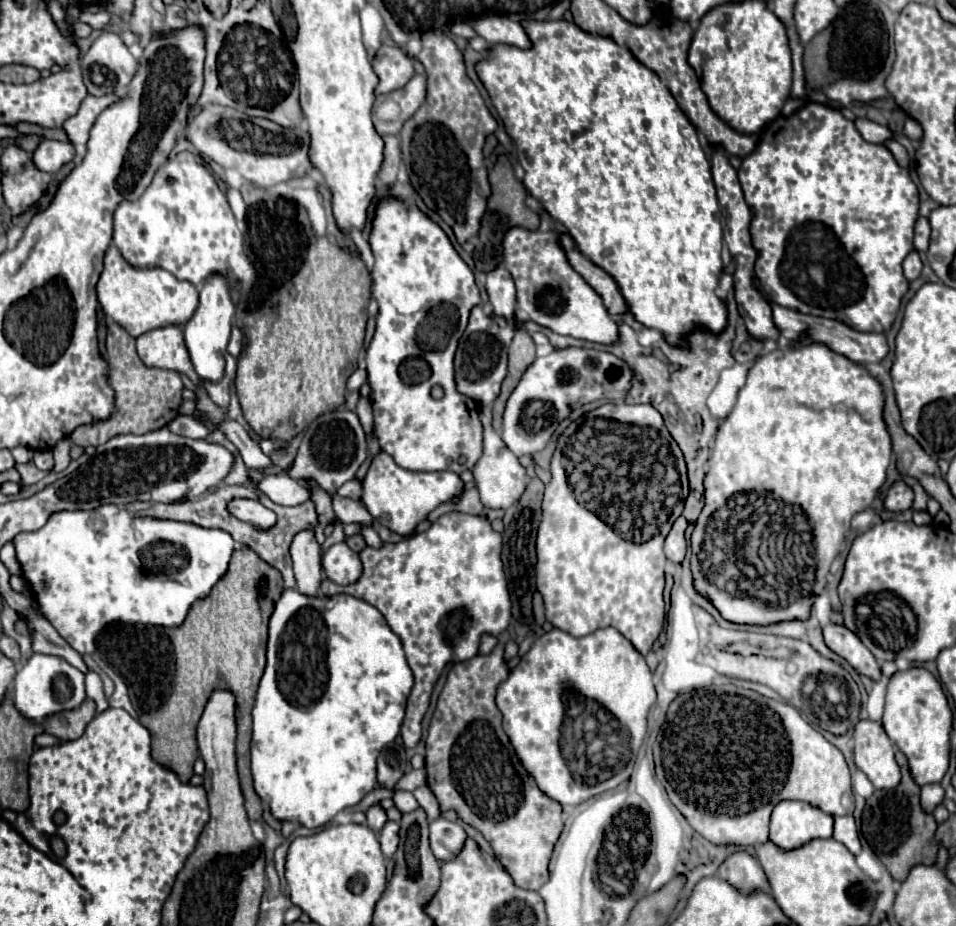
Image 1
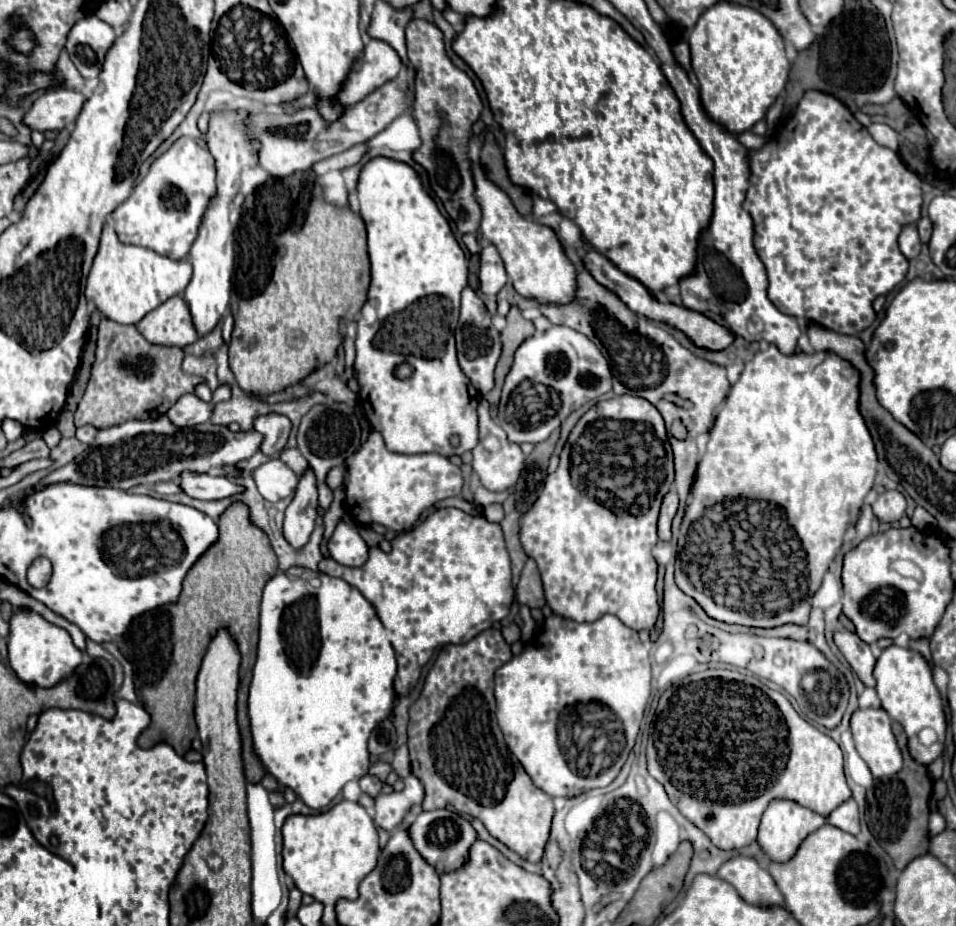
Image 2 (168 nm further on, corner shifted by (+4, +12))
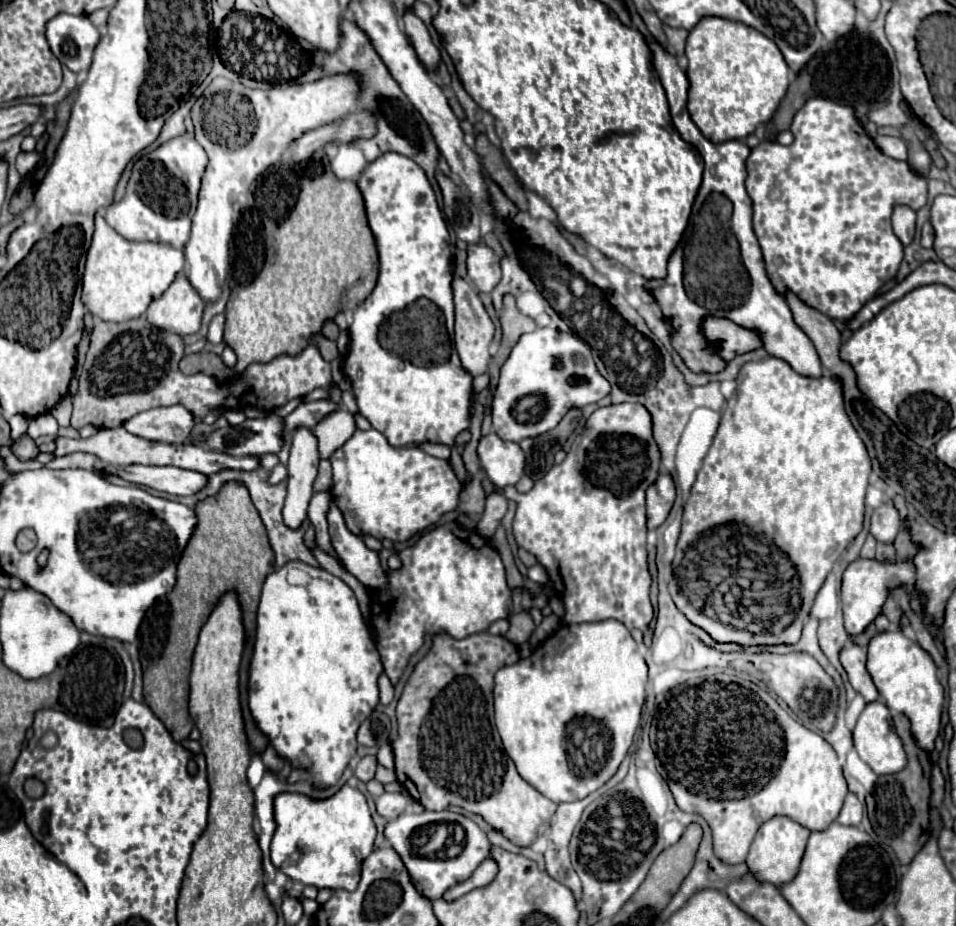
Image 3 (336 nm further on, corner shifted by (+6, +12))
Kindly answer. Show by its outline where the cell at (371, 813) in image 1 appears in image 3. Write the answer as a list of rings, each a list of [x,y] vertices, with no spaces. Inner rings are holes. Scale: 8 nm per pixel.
[[[363,756],[355,766],[355,776],[363,782],[369,782],[377,770],[377,756]]]

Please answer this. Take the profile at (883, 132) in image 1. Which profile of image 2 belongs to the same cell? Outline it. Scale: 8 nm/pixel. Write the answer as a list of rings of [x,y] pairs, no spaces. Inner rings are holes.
[[[869,124],[867,126],[869,134],[873,136],[873,140],[881,146],[887,146],[891,150],[899,150],[899,138],[897,138],[897,132],[887,126],[887,124]]]

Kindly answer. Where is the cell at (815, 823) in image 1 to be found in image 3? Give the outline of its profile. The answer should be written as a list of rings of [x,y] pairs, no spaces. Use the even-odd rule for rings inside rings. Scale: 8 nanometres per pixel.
[[[775,816],[775,818],[767,820],[759,828],[759,832],[757,832],[757,836],[751,844],[751,850],[749,850],[749,856],[747,856],[749,874],[757,874],[757,878],[761,878],[761,882],[773,882],[773,886],[777,886],[777,888],[791,882],[797,876],[809,834],[811,832],[807,828],[799,826],[791,818]]]

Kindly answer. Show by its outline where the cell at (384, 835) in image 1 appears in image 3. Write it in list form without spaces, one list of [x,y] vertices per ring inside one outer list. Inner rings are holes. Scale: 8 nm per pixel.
[[[383,792],[379,798],[375,798],[377,804],[377,812],[389,820],[397,818],[399,814],[403,814],[405,806],[407,806],[407,798],[401,794],[391,794],[391,792]]]

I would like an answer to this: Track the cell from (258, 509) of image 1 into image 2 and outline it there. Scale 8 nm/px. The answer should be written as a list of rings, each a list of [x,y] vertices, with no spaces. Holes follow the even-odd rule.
[[[183,472],[179,484],[191,498],[201,498],[201,500],[223,500],[243,492],[243,486],[239,486],[235,480],[227,476]]]

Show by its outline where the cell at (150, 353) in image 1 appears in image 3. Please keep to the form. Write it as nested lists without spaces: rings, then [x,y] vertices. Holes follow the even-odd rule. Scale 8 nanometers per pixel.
[[[181,272],[169,290],[149,304],[145,318],[161,330],[171,330],[185,336],[199,330],[203,308],[203,298],[197,294],[197,290],[193,290],[193,286],[189,286],[189,280]]]

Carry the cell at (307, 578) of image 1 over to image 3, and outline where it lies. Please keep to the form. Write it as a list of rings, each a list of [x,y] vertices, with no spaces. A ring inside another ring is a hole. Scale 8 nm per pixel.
[[[305,426],[293,432],[291,456],[289,456],[289,478],[287,478],[287,500],[283,508],[283,518],[289,528],[299,528],[307,518],[307,506],[313,496],[313,482],[317,476],[317,438]]]

